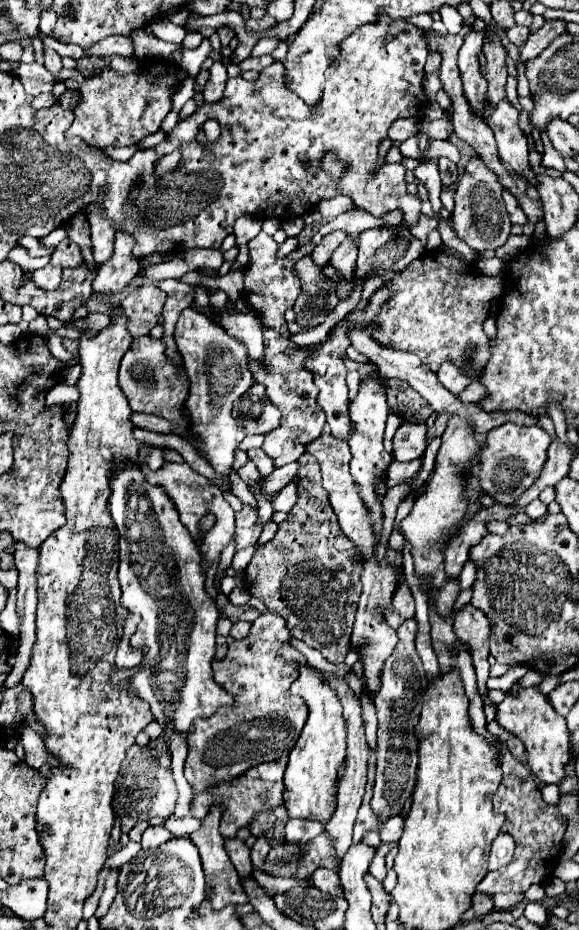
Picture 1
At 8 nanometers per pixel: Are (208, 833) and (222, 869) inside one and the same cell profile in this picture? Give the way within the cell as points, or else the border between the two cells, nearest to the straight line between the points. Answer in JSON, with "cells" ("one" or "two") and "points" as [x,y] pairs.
{"cells":"one","points":[[210,860]]}

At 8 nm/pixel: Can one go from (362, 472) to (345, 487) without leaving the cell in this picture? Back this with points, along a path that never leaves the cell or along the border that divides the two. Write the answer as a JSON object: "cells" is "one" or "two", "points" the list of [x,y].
{"cells":"two","points":[[346,441],[352,454],[350,473],[357,485],[359,496],[362,496],[363,504],[365,504],[369,511],[369,520],[376,540]]}

